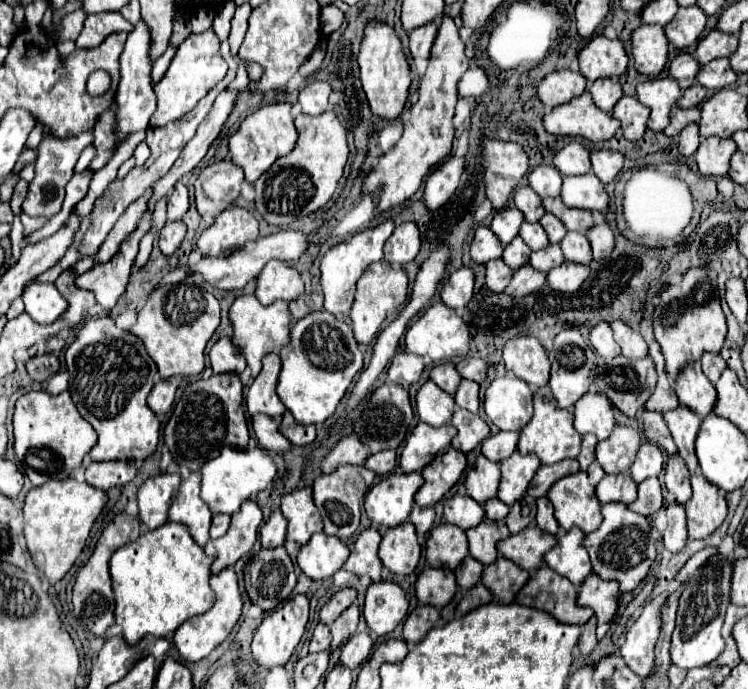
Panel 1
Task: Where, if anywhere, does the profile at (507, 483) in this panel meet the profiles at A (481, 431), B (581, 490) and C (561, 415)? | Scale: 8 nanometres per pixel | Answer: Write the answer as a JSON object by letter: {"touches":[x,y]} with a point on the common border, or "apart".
{"A":"apart","B":"apart","C":{"touches":[530,453]}}

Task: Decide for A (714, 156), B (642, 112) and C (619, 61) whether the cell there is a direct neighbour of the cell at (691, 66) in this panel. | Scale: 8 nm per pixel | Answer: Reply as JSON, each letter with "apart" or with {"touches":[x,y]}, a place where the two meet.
{"A":"apart","B":"apart","C":"apart"}

